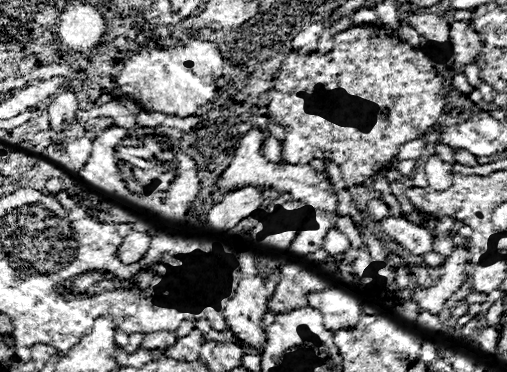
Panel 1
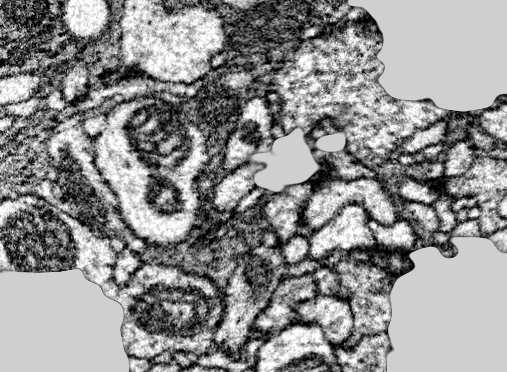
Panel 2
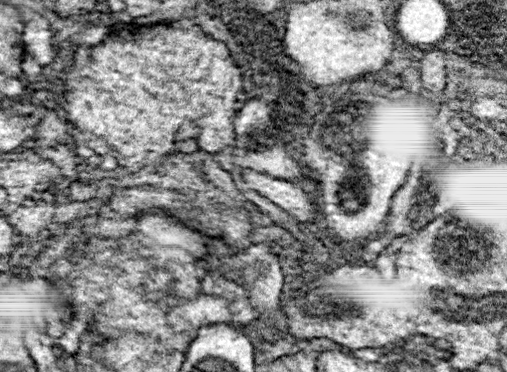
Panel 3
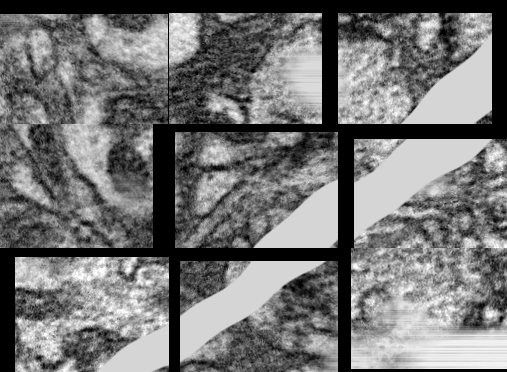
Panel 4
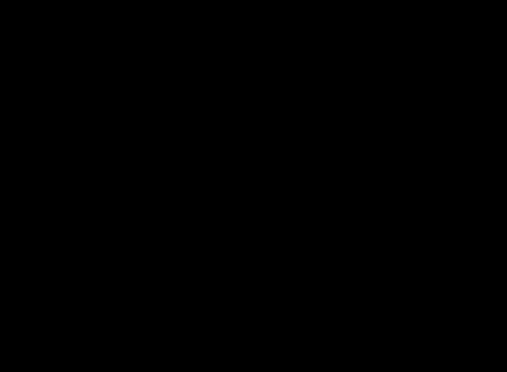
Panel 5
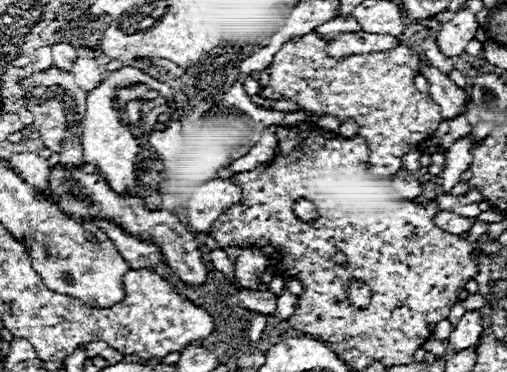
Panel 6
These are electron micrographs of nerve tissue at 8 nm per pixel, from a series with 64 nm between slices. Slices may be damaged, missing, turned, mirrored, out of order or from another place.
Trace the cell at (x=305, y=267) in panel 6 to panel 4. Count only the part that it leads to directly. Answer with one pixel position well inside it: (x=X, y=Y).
(x=437, y=296)

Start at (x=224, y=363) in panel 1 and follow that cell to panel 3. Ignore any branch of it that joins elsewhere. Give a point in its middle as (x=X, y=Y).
(x=304, y=364)

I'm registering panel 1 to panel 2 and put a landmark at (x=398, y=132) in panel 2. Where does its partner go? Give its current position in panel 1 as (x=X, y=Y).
(x=384, y=150)

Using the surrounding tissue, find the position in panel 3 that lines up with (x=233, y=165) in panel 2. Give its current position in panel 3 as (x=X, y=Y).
(x=276, y=171)

